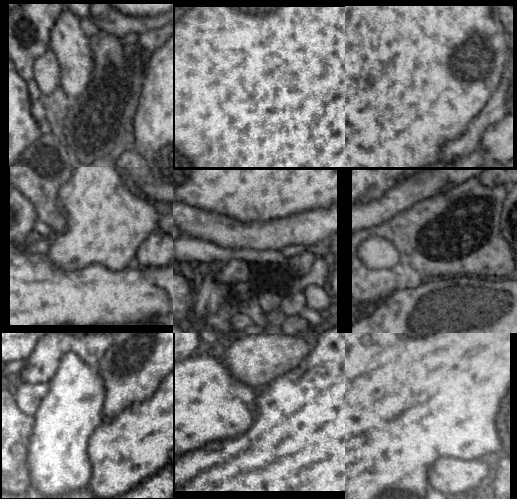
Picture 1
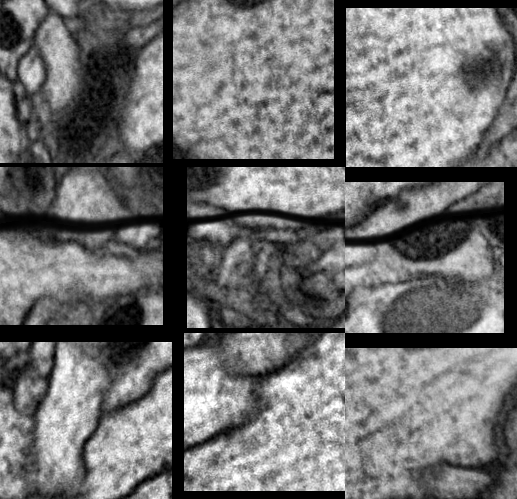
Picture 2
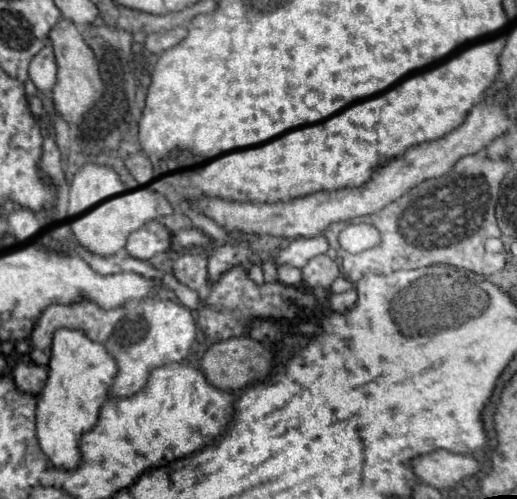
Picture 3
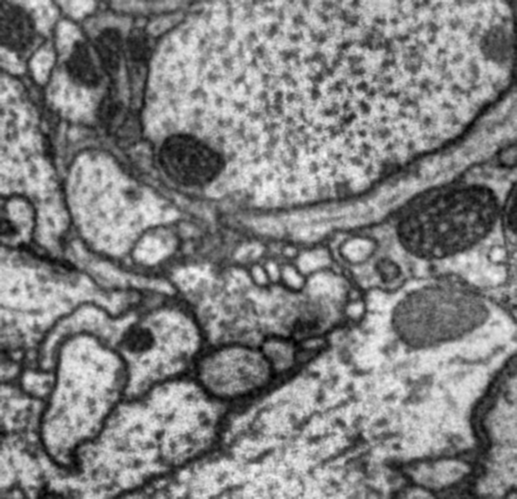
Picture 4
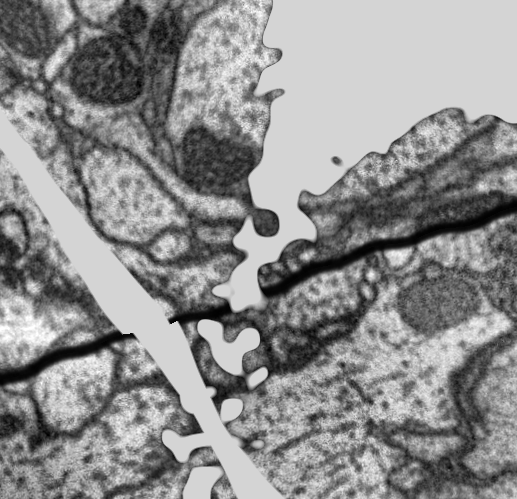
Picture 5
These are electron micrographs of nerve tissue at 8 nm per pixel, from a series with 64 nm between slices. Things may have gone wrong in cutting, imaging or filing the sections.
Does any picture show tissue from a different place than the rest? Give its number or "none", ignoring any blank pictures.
none

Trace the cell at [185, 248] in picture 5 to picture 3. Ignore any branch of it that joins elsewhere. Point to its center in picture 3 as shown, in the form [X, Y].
[154, 239]

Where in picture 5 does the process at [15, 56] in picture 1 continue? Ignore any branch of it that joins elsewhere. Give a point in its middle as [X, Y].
[27, 19]

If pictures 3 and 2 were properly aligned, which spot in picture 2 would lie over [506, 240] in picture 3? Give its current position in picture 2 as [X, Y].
[494, 250]

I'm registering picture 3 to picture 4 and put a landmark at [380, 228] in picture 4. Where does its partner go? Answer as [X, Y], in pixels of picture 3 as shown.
[375, 218]

